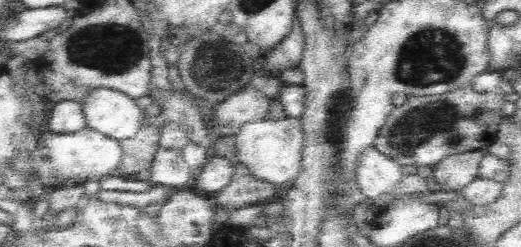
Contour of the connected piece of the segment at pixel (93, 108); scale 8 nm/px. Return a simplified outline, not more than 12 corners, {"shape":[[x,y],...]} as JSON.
{"shape":[[114,88],[82,102],[88,128],[118,142],[146,118],[134,98]]}

